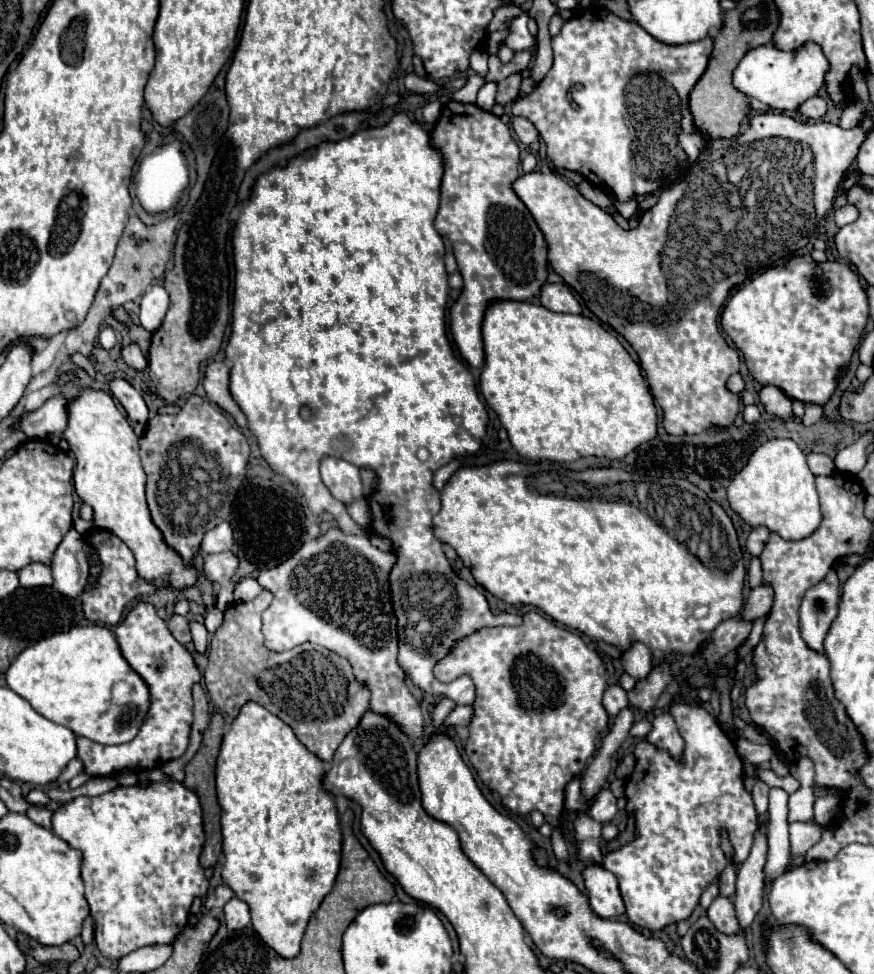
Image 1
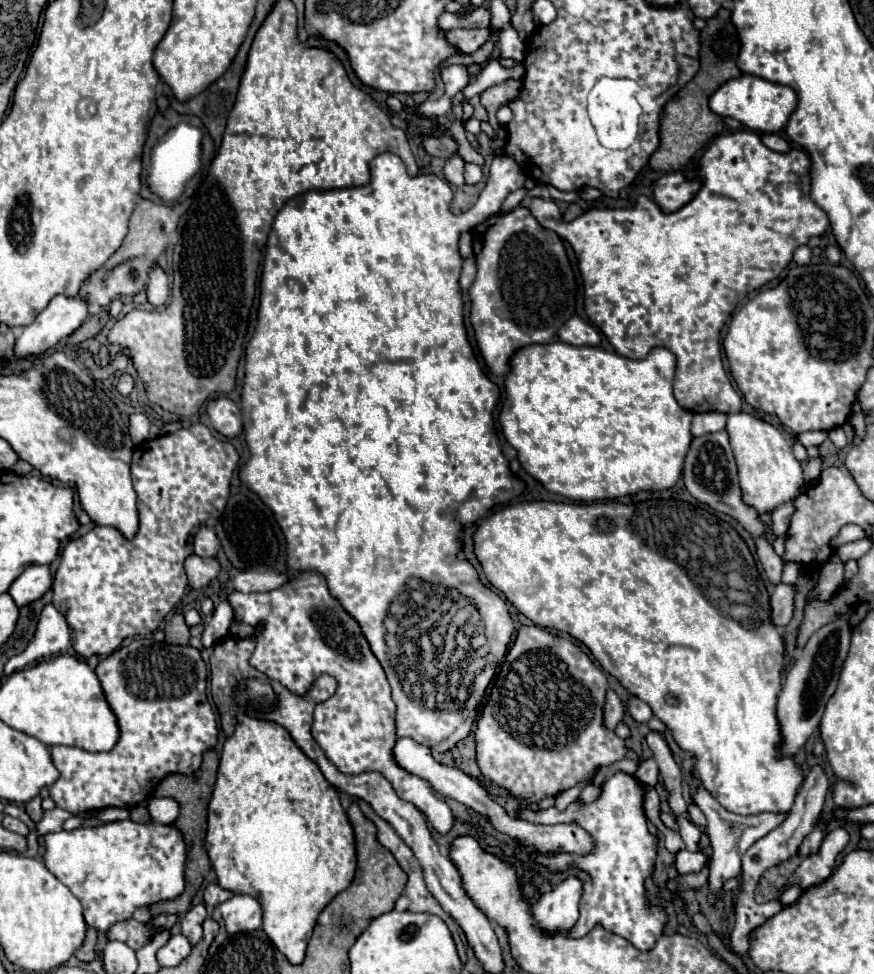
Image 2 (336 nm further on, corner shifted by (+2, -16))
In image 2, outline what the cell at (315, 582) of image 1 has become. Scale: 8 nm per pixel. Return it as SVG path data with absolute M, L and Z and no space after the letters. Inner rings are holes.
M297 572L293 576L293 580L289 580L287 584L283 584L271 592L251 592L251 594L231 592L227 596L227 600L235 610L235 620L251 624L251 626L257 626L259 622L265 624L263 632L257 638L255 652L249 660L249 664L253 668L261 670L263 674L267 674L273 680L279 680L283 686L287 686L295 694L307 692L307 688L313 684L313 680L321 674L331 674L339 682L337 692L327 702L317 704L315 720L313 720L313 738L323 748L327 758L345 774L359 774L359 772L367 772L367 770L381 772L403 800L415 804L427 816L427 820L433 824L433 828L437 832L445 834L453 824L453 812L443 800L433 796L433 790L427 780L403 770L395 762L393 746L397 742L397 734L395 734L397 706L391 698L391 686L387 682L383 666L371 652L369 642L363 636L359 622L349 612L345 612L341 602L329 592L325 578L317 572Z

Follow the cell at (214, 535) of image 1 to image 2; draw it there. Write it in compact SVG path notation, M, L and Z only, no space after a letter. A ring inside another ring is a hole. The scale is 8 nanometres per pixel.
M201 528L195 536L195 542L193 542L193 552L201 558L209 558L209 556L217 556L219 552L219 540L215 536L215 532L211 528Z

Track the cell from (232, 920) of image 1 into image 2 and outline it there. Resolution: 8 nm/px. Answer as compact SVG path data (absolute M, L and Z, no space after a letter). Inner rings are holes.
M235 894L231 900L219 904L219 910L225 920L226 931L233 936L237 932L260 929L262 908L253 896Z

